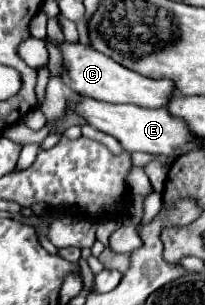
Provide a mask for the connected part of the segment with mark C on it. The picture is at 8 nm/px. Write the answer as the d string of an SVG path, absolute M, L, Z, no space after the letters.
M63 43L61 51L65 55L65 73L61 75L61 79L71 91L77 91L81 95L107 103L133 103L149 109L165 107L167 101L175 95L175 87L173 83L169 83L169 79L149 79L137 75L135 71L129 71L111 57L81 43Z

